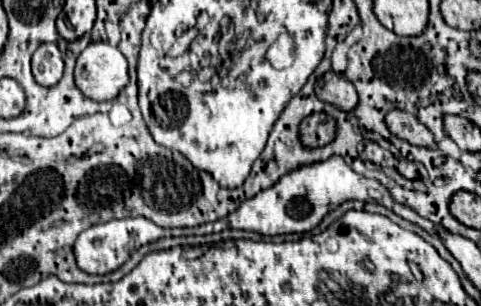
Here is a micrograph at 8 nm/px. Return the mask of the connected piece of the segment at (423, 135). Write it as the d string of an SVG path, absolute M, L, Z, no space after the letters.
M394 109L386 115L386 125L388 129L412 143L412 145L418 145L418 147L428 147L428 149L436 149L436 141L434 141L434 135L430 133L430 129L426 125L422 125L412 113L406 113L406 111L400 111L400 109Z

